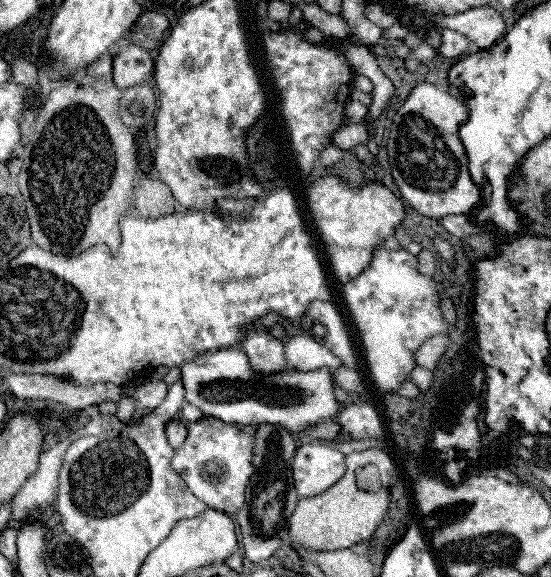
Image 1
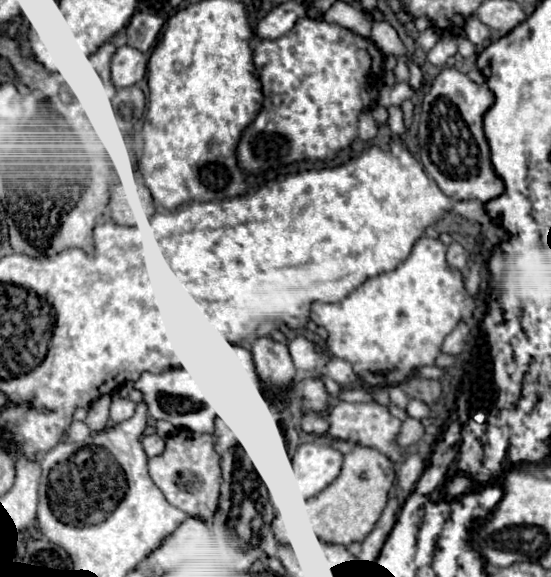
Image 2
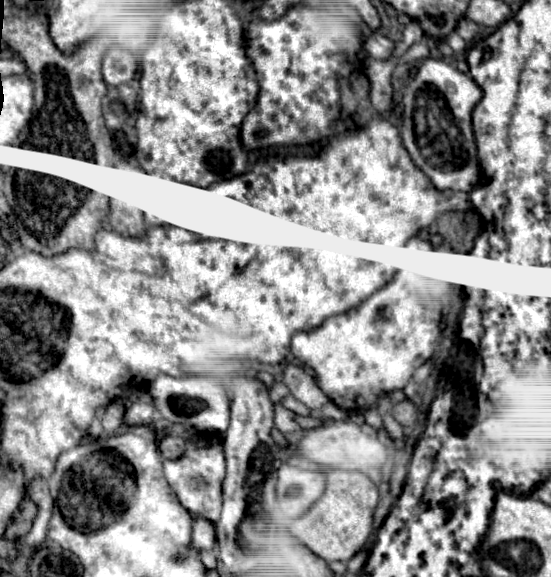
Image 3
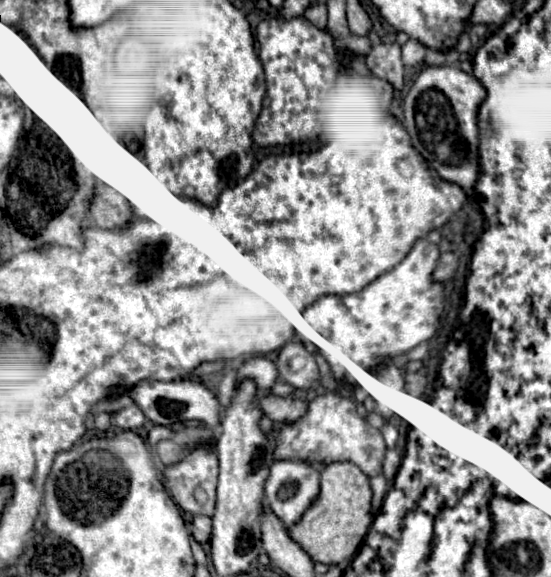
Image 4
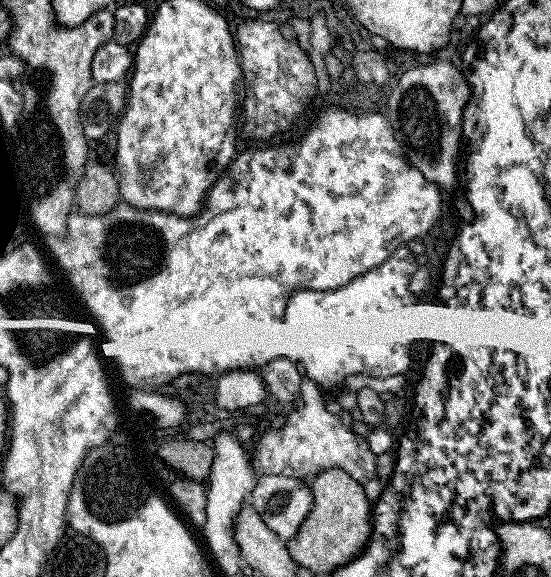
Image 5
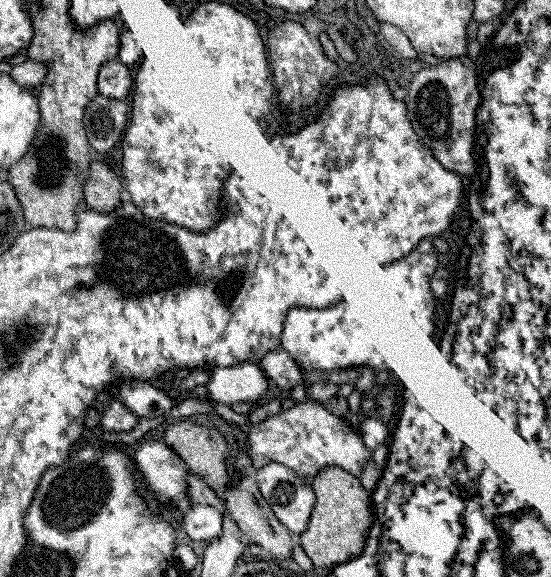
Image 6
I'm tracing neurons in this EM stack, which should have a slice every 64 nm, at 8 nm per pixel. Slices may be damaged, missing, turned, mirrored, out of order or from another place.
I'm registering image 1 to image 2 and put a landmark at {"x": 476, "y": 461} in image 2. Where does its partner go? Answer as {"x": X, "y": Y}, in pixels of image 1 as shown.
{"x": 447, "y": 473}

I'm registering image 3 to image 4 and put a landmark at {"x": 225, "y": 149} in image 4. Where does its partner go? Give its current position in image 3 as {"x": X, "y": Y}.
{"x": 220, "y": 143}

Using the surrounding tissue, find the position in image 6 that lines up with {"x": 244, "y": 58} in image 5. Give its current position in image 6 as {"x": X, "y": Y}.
{"x": 273, "y": 55}

